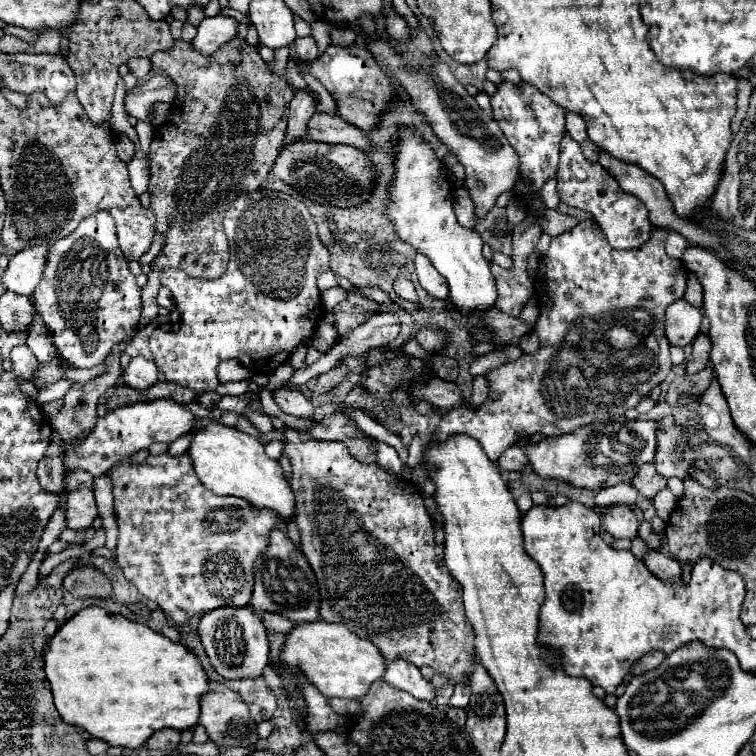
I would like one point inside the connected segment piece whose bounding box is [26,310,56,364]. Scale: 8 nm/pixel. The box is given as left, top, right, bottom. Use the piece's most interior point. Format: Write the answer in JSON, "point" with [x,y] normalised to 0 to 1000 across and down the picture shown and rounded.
{"point":[52,451]}

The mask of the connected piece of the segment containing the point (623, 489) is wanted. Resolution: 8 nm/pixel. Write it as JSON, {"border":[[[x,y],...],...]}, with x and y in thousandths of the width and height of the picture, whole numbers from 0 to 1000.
{"border":[[[815,640],[807,646],[796,646],[788,656],[788,669],[807,669],[807,667],[828,667],[839,669],[844,648],[836,640]]]}

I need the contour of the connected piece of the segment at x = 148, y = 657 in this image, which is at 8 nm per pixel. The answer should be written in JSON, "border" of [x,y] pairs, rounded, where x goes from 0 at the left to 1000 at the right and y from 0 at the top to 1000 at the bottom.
{"border":[[[132,802],[108,804],[74,833],[58,860],[58,889],[71,918],[71,934],[87,958],[111,963],[119,974],[146,987],[164,989],[188,987],[212,963],[254,963],[262,955],[262,923],[275,913],[275,894],[251,860],[230,852],[193,825],[140,810]]]}

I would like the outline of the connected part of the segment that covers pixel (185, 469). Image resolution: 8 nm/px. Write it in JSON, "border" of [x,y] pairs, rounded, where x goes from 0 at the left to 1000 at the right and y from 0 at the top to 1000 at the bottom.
{"border":[[[196,603],[188,614],[161,608],[146,624],[151,640],[151,675],[156,690],[153,743],[164,762],[183,778],[188,788],[206,796],[225,825],[251,825],[254,817],[280,804],[328,802],[336,775],[336,743],[354,725],[357,704],[370,696],[370,685],[360,675],[336,672],[312,656],[286,656],[257,630],[251,606],[241,603]]]}

